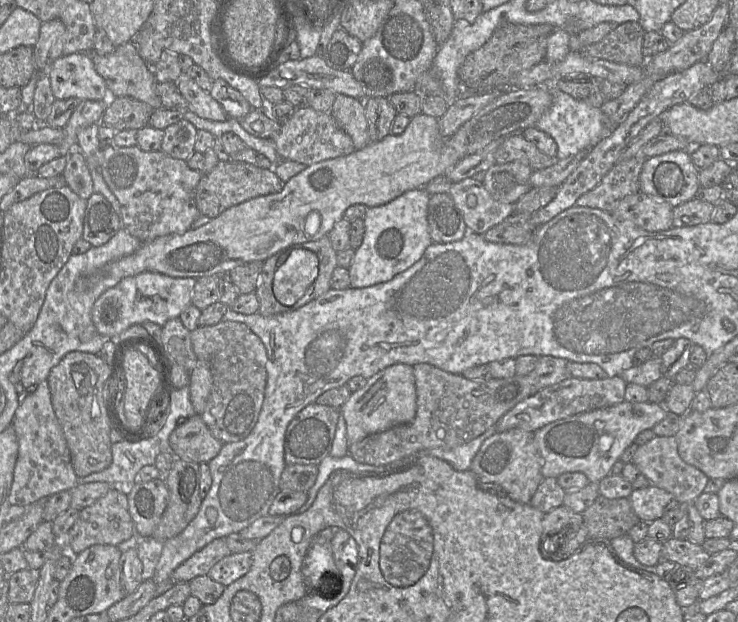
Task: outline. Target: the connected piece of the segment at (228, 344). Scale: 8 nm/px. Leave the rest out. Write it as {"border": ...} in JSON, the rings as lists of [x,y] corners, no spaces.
{"border":[[[222,320],[191,331],[191,342],[197,358],[209,363],[212,374],[212,388],[201,418],[223,444],[246,438],[258,421],[267,383],[268,356],[262,340],[245,324]]]}

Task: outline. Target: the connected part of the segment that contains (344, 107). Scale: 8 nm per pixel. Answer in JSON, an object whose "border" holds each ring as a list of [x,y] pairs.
{"border":[[[337,94],[330,113],[340,128],[351,137],[356,150],[361,150],[371,143],[364,103],[360,100]]]}

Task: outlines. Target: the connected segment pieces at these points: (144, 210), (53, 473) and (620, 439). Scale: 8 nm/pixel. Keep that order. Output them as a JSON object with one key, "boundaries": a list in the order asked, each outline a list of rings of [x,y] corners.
{"boundaries":[[[[103,146],[100,149],[100,173],[119,202],[123,228],[142,242],[170,234],[184,234],[201,215],[195,200],[196,188],[202,177],[201,171],[190,169],[186,161],[175,159],[161,150],[145,152],[137,146]]],[[[47,381],[29,389],[13,417],[11,427],[15,430],[19,450],[9,494],[11,505],[28,506],[45,496],[61,491],[71,491],[78,485],[68,444],[61,424],[53,409],[51,392]]],[[[624,401],[617,405],[576,414],[552,422],[534,432],[541,456],[543,477],[557,478],[566,472],[581,472],[598,484],[612,473],[614,464],[637,435],[662,421],[667,410],[662,404]]]]}

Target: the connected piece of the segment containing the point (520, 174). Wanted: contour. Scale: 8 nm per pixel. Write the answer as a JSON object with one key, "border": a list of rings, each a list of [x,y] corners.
{"border":[[[521,162],[496,163],[485,172],[482,184],[495,200],[515,204],[531,188],[533,171]]]}

